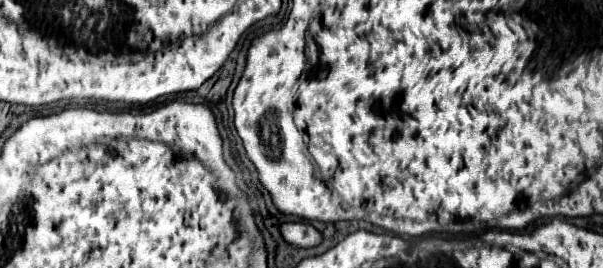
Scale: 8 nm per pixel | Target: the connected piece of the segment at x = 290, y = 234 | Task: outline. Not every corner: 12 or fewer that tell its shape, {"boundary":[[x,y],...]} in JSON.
{"boundary":[[284,223],[280,233],[292,247],[314,247],[322,235],[308,223]]}

